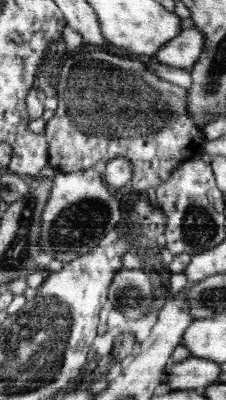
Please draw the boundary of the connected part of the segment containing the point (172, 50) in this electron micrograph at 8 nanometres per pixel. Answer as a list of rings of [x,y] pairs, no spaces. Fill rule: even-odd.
[[[196,28],[182,30],[180,35],[174,36],[166,42],[158,52],[156,59],[168,67],[190,69],[200,58],[204,47],[204,35]]]

